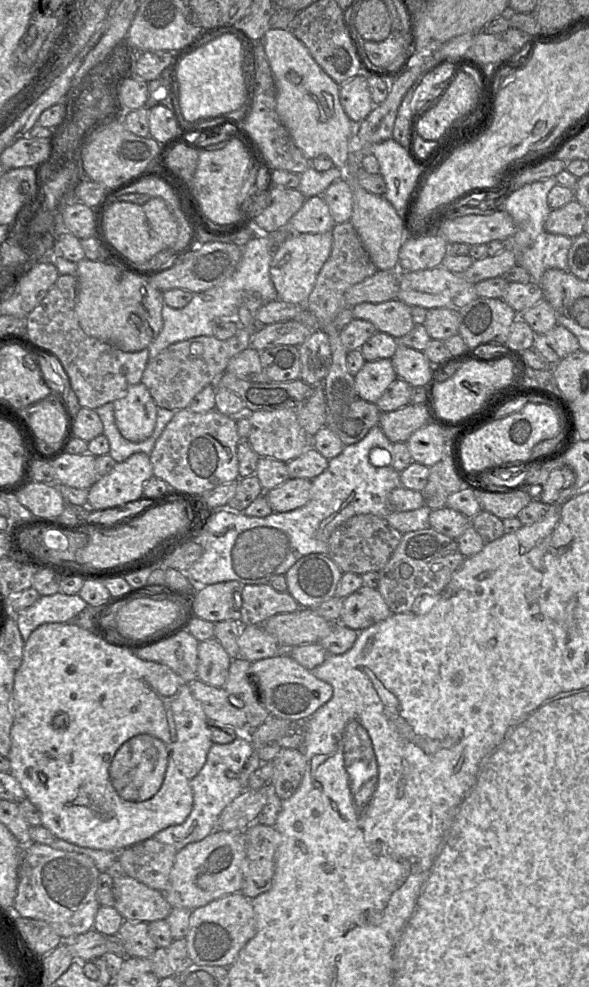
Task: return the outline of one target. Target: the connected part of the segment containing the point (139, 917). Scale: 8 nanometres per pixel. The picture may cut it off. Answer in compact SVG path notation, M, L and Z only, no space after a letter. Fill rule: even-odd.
M124 876L113 879L115 909L124 920L149 923L164 920L173 909L164 893Z

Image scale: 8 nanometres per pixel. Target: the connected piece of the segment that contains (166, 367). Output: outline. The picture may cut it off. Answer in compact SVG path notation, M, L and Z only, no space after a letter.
M238 324L235 335L227 340L219 340L213 335L197 336L171 344L149 359L141 383L146 386L158 408L173 411L187 408L204 387L214 384L225 371L241 380L272 383L262 367L259 351L250 346L257 329Z

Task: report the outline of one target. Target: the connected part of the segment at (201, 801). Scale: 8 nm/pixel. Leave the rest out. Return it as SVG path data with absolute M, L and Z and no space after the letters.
M241 731L231 743L213 743L208 751L204 766L190 782L193 792L193 808L189 816L182 824L169 826L154 834L153 838L172 845L179 851L187 844L200 841L212 833L223 809L244 790L239 781L239 773L252 752L253 747L250 739Z

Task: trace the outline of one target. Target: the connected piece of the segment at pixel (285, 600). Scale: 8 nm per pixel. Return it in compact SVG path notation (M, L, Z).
M270 584L244 585L242 589L241 625L259 625L280 613L298 610L300 605L289 592L278 592Z

